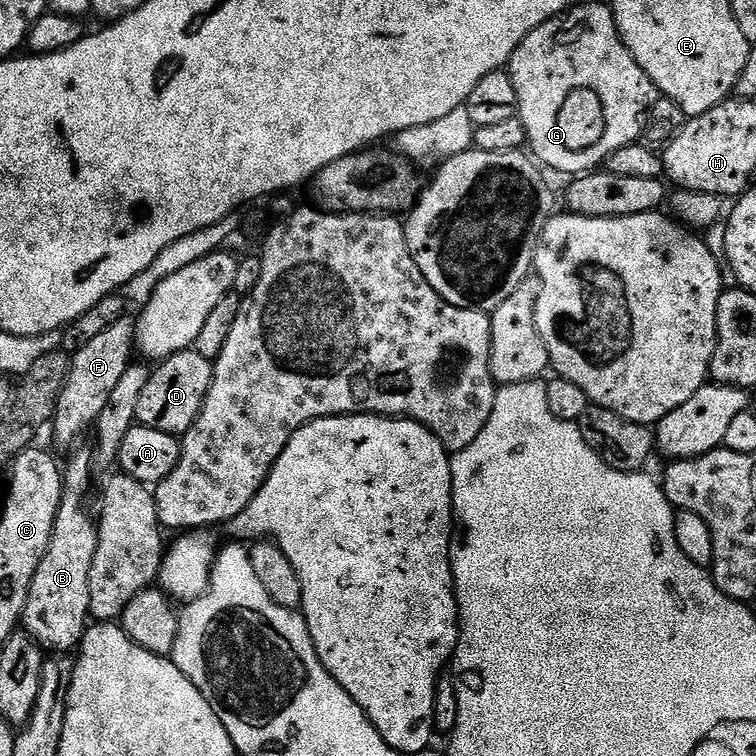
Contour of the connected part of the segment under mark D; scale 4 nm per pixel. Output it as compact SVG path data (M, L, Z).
M195 350L176 352L151 369L146 390L138 398L137 421L154 430L180 438L190 430L204 405L206 394L212 385L213 361L202 358Z

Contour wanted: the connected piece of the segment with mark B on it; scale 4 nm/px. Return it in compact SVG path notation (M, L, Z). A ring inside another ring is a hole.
M76 452L62 468L64 492L50 534L50 546L28 587L22 628L48 654L68 654L79 645L90 624L90 566L98 546L97 521L84 509L84 495L94 465L92 452Z

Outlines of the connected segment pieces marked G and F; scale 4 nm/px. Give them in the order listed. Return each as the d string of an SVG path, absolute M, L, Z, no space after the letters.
M577 2L568 11L542 22L542 26L533 30L514 50L506 71L514 82L516 110L524 127L527 147L541 165L544 163L556 172L587 174L599 169L609 156L622 150L622 146L637 143L640 125L657 95L642 66L638 66L626 50L607 3Z
M125 314L118 322L114 322L114 326L102 330L102 334L86 342L82 350L71 353L68 377L62 386L56 402L56 412L50 421L52 436L58 443L72 444L87 428L89 431L95 425L114 386L118 386L122 374L126 374L128 365L133 363L135 340L136 321L131 315Z

